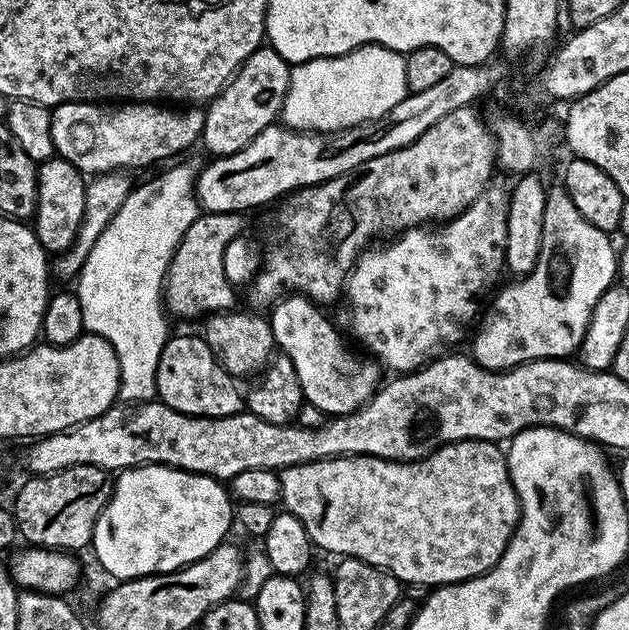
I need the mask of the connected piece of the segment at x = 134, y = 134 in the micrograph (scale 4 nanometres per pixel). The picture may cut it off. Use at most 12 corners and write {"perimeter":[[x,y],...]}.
{"perimeter":[[62,102],[56,155],[85,176],[196,145],[199,108]]}

